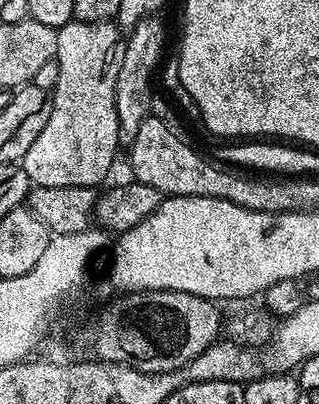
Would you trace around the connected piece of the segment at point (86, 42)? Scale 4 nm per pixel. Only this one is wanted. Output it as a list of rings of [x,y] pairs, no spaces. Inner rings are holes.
[[[72,21],[67,26],[62,26],[58,30],[58,56],[57,63],[60,68],[60,80],[56,80],[56,88],[52,91],[50,103],[52,112],[48,116],[48,124],[32,140],[32,148],[28,148],[26,155],[22,157],[20,163],[22,171],[29,176],[34,186],[47,186],[48,188],[64,188],[65,186],[93,186],[97,187],[98,182],[102,182],[110,174],[110,169],[114,166],[114,157],[118,154],[120,143],[118,141],[118,117],[116,116],[116,76],[120,72],[120,60],[122,59],[122,48],[124,45],[124,34],[113,21],[104,21],[96,23],[82,23]]]

